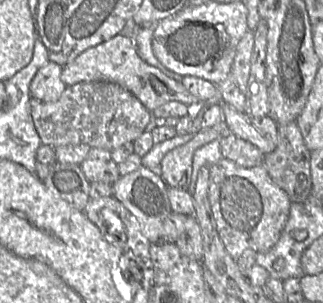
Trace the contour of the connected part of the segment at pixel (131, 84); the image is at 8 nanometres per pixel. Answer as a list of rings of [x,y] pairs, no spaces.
[[[120,33],[80,53],[72,62],[63,67],[61,80],[66,86],[95,81],[117,83],[134,94],[151,112],[170,101],[187,105],[199,105],[201,102],[181,82],[168,77],[158,68],[141,59],[133,39]]]

